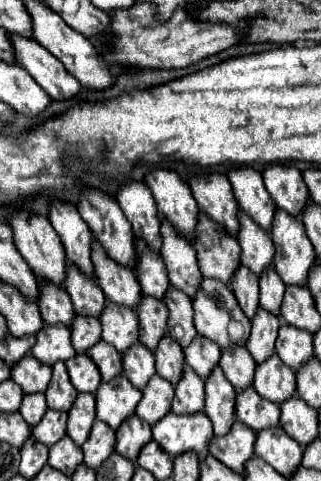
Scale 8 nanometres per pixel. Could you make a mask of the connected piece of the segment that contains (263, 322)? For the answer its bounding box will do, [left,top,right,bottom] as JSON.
[247,308,279,364]

